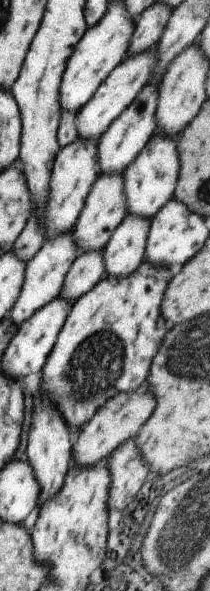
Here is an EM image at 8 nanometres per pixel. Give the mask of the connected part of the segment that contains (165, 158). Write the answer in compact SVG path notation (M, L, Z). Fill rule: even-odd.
M155 132L136 158L123 170L125 203L128 215L152 218L162 206L173 198L179 173L179 154L176 136Z

